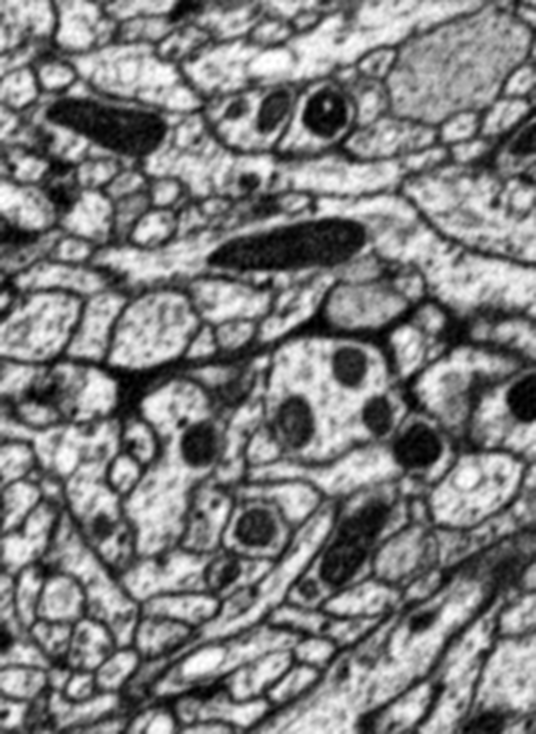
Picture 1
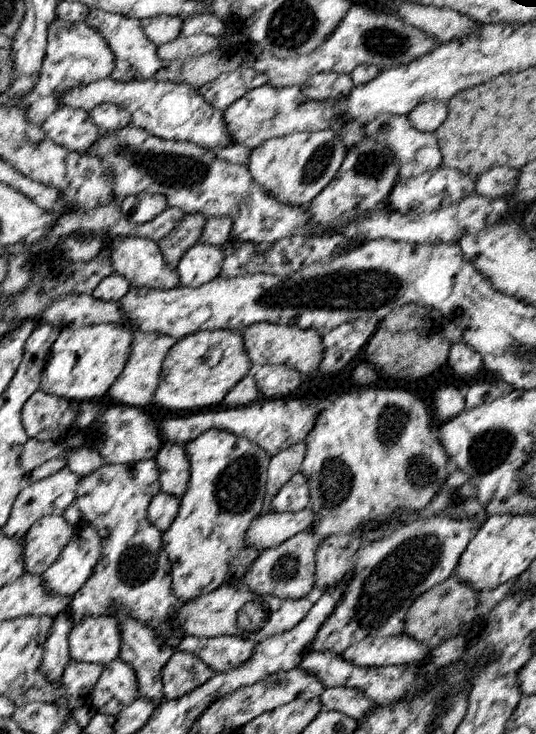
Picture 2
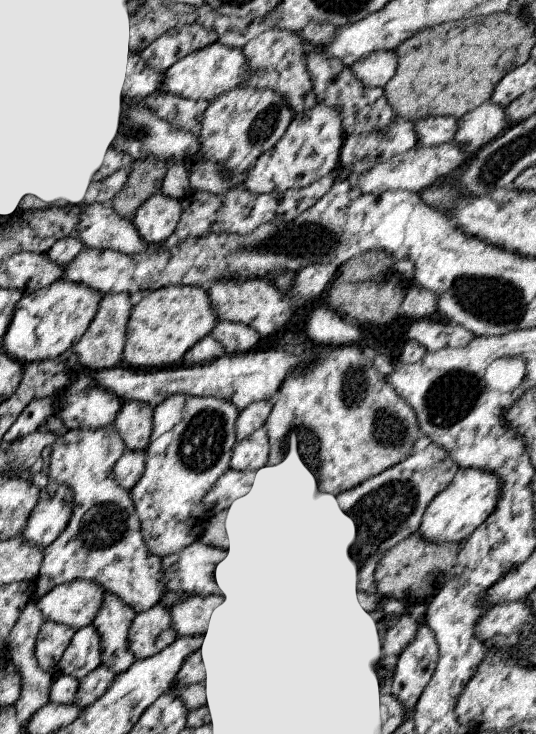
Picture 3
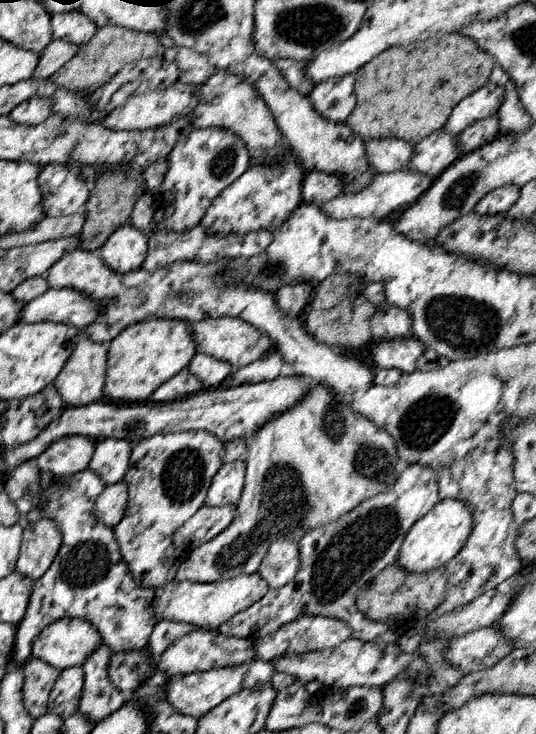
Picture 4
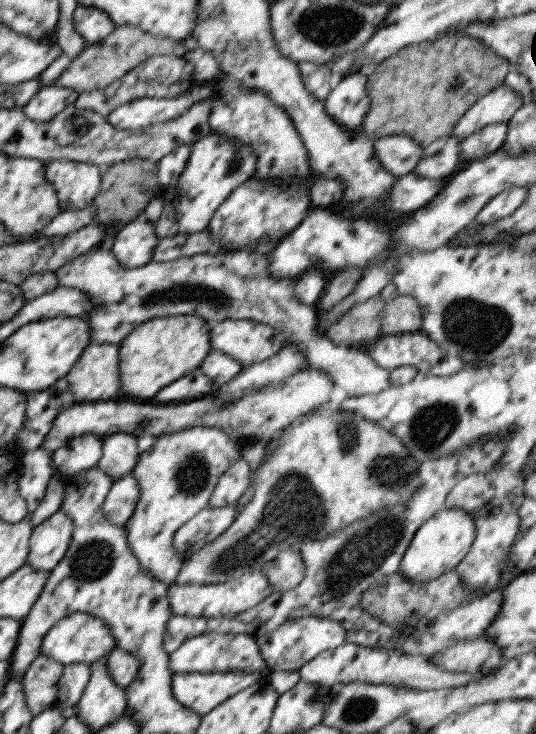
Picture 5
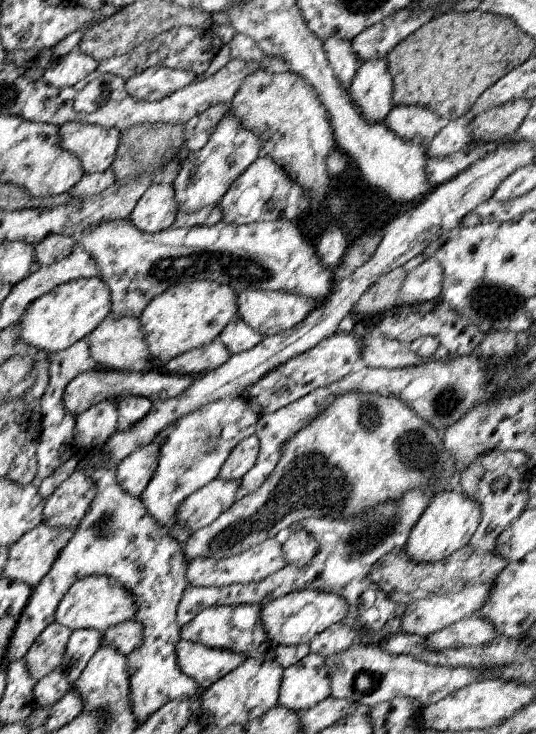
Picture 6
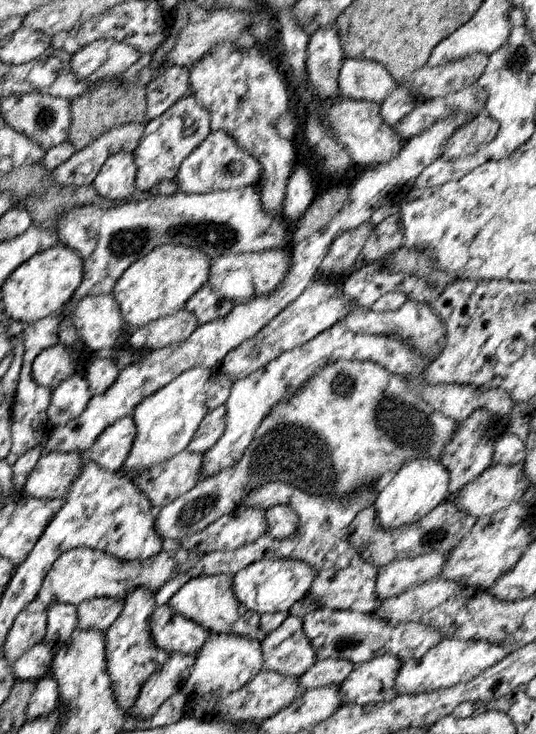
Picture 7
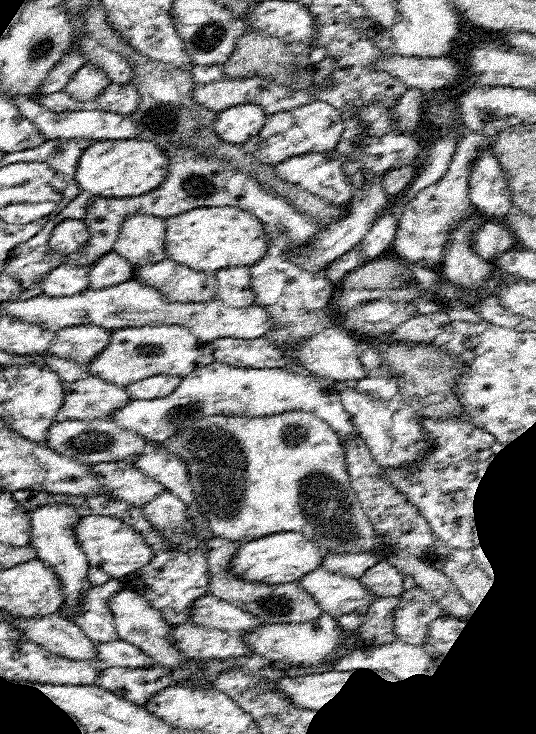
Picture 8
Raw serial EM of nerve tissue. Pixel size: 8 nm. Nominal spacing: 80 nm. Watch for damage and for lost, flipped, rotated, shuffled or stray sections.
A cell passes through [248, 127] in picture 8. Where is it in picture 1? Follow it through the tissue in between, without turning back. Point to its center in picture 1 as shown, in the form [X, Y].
[156, 225]

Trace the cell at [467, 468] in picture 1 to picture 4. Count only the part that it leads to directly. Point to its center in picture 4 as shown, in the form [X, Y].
[431, 543]

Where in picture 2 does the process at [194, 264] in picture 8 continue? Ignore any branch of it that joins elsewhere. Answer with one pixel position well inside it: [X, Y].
[186, 384]

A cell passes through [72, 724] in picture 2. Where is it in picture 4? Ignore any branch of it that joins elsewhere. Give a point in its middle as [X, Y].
[9, 707]

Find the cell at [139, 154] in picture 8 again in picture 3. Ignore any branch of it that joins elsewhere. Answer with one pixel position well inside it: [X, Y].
[48, 324]

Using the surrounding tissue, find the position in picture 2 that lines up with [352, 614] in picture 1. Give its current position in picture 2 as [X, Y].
[382, 663]

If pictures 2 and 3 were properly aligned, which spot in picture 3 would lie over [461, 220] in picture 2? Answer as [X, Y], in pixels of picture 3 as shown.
[414, 169]

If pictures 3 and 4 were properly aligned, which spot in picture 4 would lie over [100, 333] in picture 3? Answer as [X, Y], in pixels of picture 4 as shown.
[73, 371]

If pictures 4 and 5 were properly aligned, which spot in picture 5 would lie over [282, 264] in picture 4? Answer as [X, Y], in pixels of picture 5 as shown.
[294, 263]

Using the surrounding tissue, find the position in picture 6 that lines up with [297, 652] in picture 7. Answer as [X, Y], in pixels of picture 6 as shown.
[314, 689]

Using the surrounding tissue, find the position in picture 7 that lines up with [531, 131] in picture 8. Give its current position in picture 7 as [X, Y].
[357, 6]

